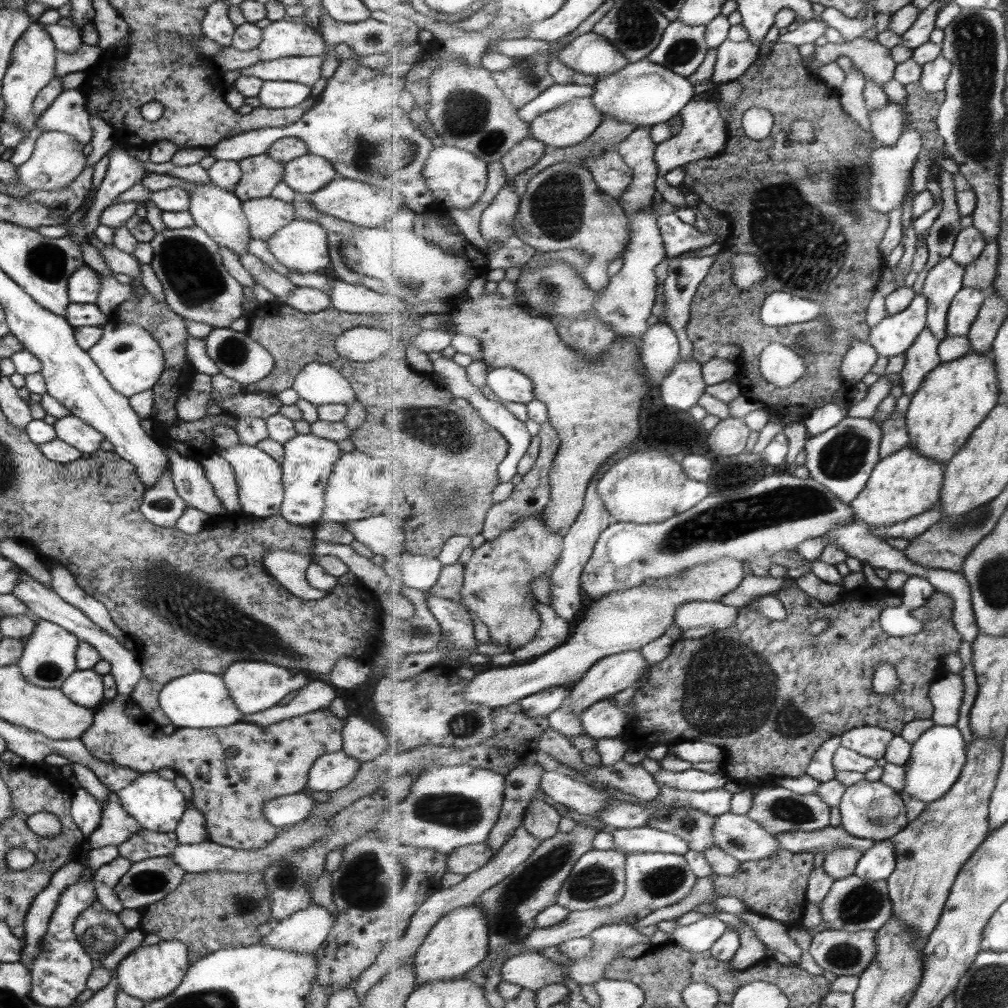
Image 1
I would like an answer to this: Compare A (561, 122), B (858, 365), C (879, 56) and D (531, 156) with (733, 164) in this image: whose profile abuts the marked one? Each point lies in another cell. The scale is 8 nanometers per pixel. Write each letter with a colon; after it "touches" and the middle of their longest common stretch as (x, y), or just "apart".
A: apart
B: touches (845, 358)
C: touches (810, 72)
D: apart

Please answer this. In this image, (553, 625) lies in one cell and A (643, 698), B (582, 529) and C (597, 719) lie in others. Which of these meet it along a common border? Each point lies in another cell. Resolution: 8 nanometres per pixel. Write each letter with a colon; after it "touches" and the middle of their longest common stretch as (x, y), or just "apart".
A: apart
B: touches (558, 614)
C: apart

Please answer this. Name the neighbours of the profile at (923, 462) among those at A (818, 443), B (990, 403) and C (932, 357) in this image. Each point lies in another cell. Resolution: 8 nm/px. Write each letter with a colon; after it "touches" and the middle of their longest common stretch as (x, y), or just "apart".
A: touches (867, 480)
B: touches (926, 455)
C: apart

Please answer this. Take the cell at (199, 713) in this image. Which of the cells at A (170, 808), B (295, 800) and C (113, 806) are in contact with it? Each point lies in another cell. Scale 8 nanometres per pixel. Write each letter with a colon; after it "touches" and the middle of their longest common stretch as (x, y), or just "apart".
A: apart
B: apart
C: apart

